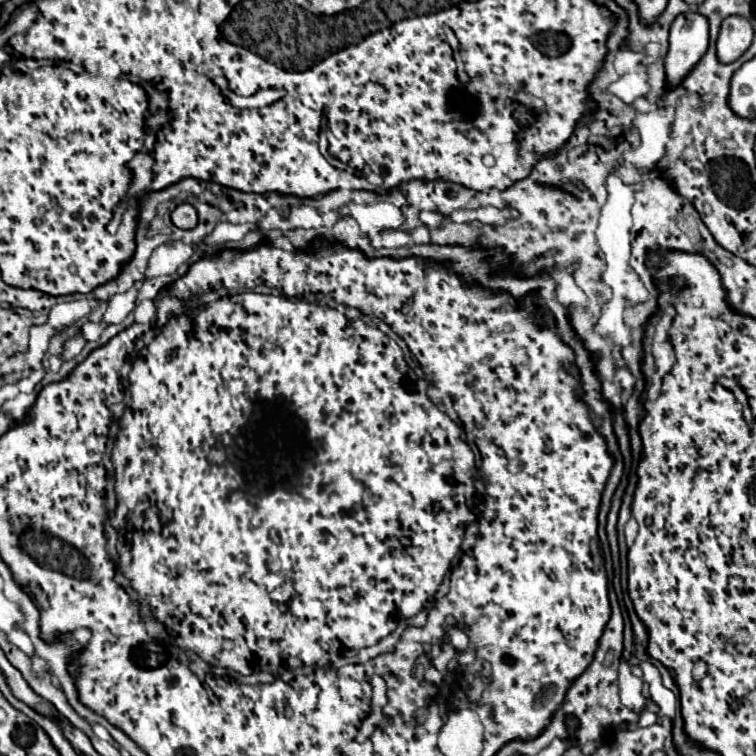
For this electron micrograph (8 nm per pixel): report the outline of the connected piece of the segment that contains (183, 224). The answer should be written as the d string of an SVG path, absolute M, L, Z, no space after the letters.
M178 204L176 210L172 212L172 222L180 230L192 230L198 224L198 214L190 204Z

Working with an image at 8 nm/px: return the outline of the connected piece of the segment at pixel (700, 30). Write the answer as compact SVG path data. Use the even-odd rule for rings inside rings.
M700 12L680 14L670 26L670 50L666 54L666 78L674 86L708 48L708 18Z

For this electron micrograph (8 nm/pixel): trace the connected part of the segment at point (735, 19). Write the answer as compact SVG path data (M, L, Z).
M728 16L722 20L718 36L718 58L720 62L734 62L740 58L754 38L754 30L744 16Z

